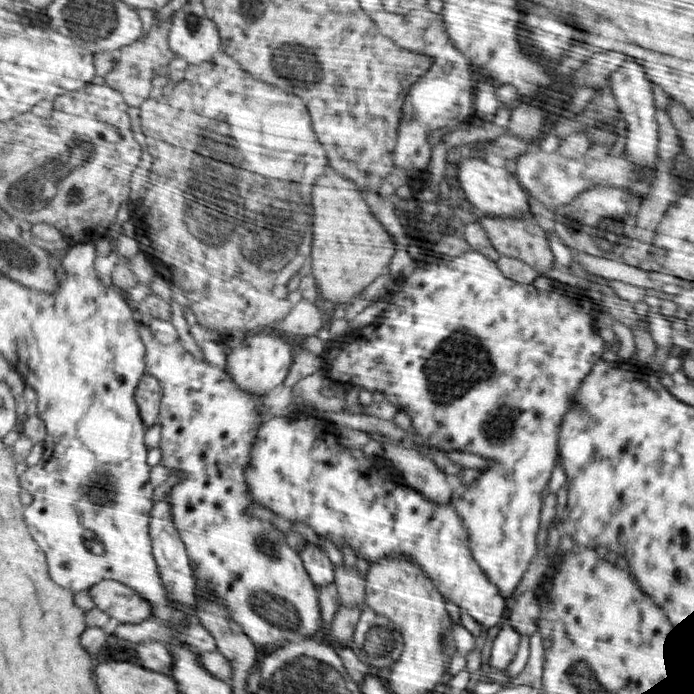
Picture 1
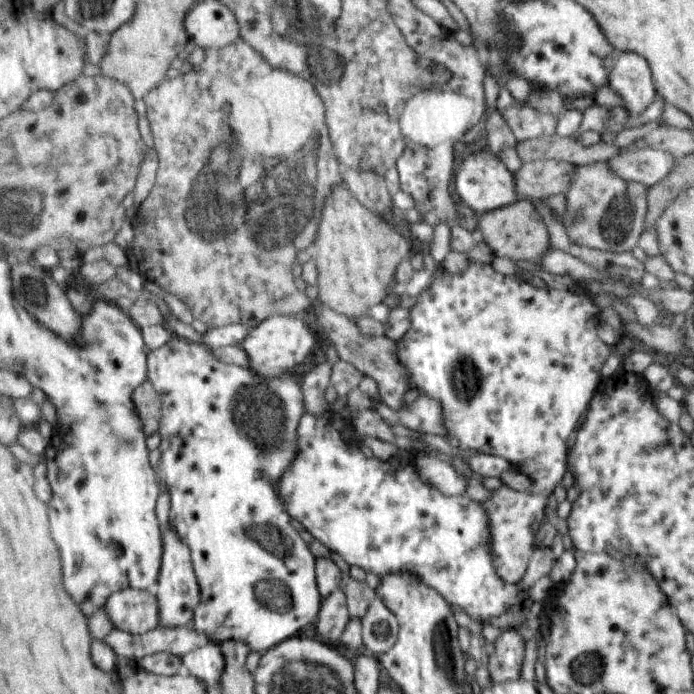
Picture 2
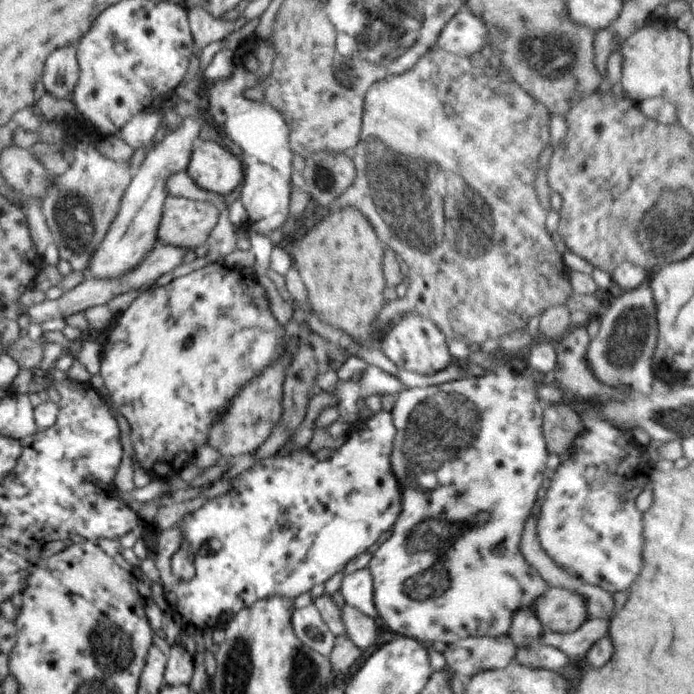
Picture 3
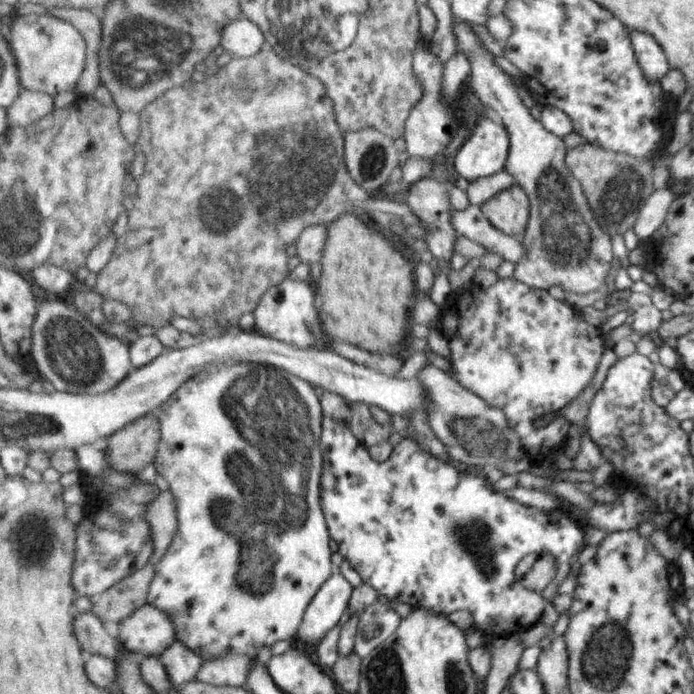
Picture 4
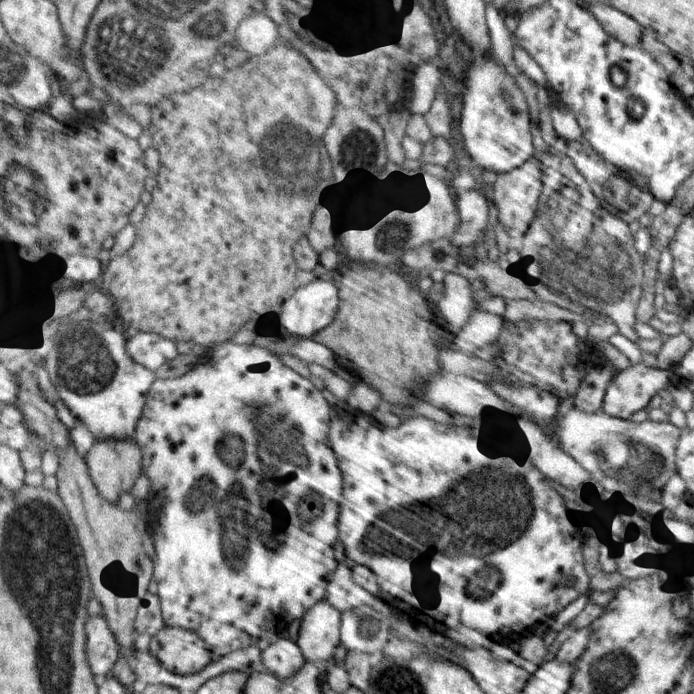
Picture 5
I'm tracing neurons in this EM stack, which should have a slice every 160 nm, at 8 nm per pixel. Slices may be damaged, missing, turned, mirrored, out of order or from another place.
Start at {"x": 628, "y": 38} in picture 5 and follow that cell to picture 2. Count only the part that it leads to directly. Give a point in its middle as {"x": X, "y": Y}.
{"x": 631, "y": 80}

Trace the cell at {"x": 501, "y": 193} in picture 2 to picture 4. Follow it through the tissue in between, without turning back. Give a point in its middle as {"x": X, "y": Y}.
{"x": 485, "y": 153}

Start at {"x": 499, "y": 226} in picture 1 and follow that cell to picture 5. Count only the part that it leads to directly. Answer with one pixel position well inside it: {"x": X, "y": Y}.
{"x": 518, "y": 191}

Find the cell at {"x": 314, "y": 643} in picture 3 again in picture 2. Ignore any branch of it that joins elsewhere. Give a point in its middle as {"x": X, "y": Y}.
{"x": 381, "y": 624}

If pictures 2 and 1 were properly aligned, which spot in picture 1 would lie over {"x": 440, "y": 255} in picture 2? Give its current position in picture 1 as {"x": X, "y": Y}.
{"x": 441, "y": 252}

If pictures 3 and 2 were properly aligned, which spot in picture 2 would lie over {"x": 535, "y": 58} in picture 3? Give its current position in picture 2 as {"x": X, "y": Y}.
{"x": 155, "y": 52}

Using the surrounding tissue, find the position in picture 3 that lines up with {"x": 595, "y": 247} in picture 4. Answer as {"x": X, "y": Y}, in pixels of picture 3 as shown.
{"x": 95, "y": 258}

